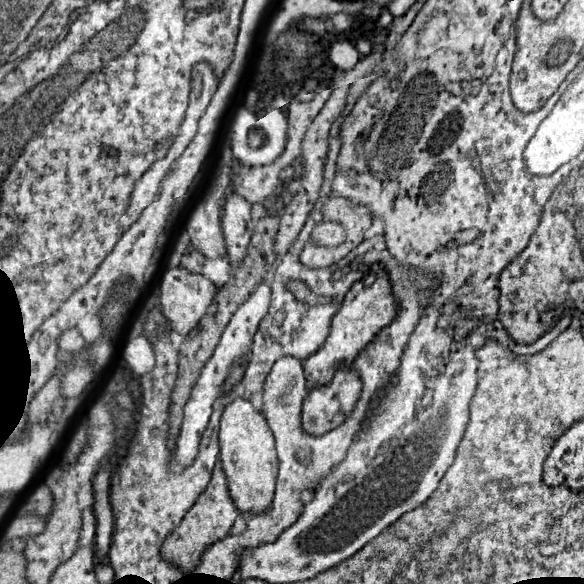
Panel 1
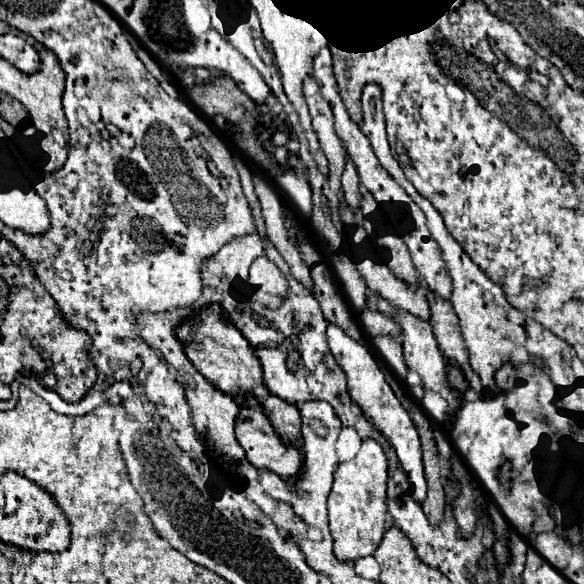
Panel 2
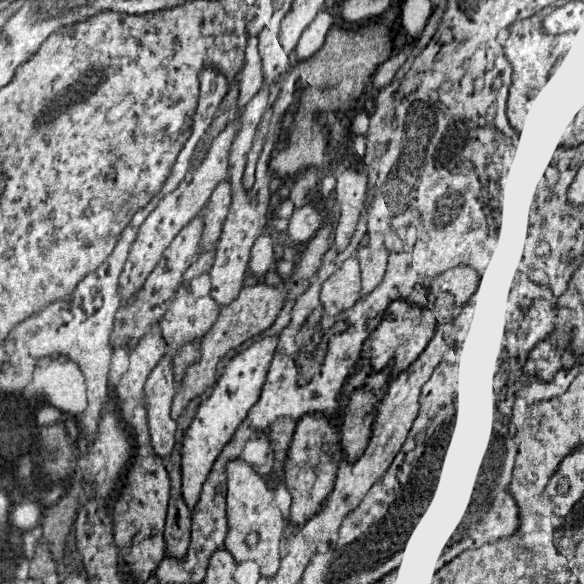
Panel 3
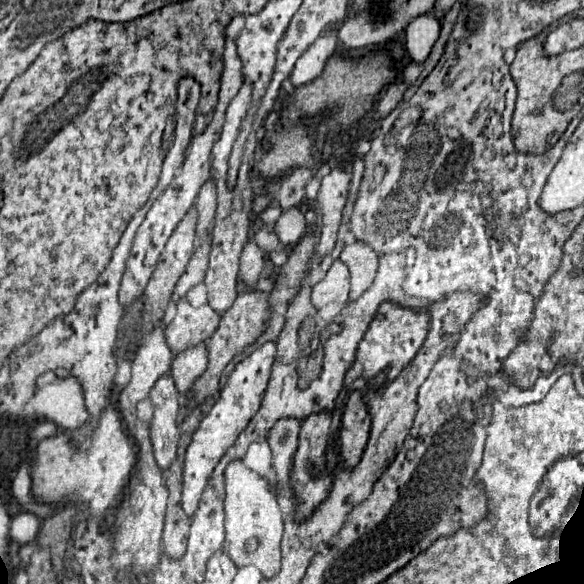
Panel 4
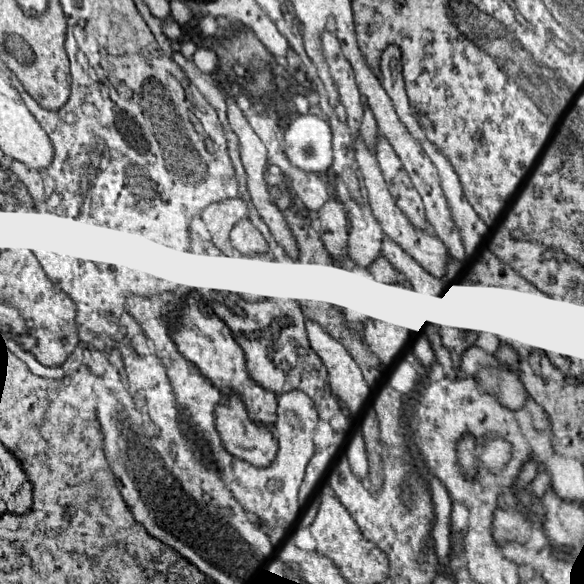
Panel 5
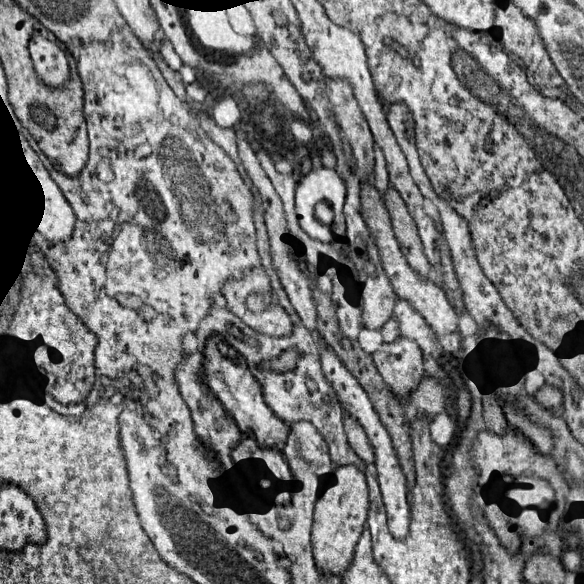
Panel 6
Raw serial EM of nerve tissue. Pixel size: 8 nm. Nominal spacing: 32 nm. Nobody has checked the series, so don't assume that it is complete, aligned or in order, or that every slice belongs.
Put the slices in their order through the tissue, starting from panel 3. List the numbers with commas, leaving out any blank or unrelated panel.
3, 4, 2, 5, 1, 6

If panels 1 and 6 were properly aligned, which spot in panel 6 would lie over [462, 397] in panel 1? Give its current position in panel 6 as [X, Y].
[129, 460]

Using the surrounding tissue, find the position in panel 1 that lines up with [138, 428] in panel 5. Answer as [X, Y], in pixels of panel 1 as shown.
[439, 399]

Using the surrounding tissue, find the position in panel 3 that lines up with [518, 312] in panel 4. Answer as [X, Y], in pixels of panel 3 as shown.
[537, 306]

